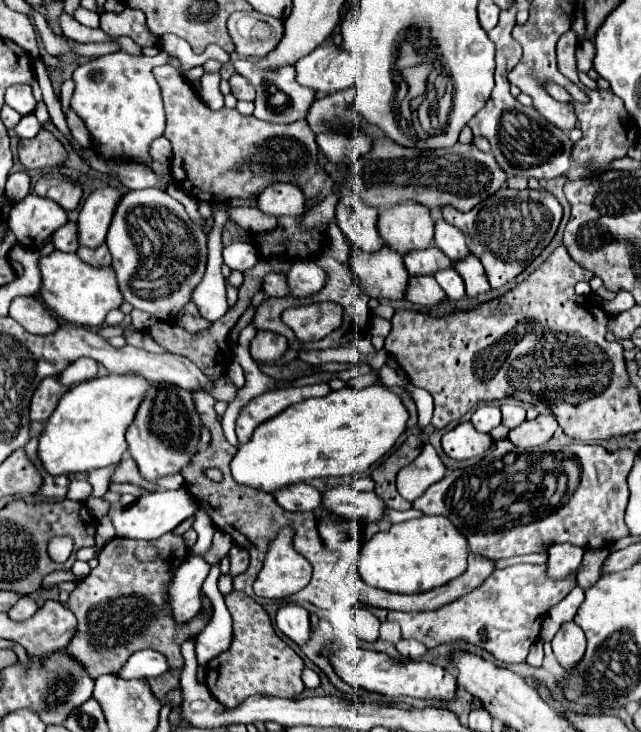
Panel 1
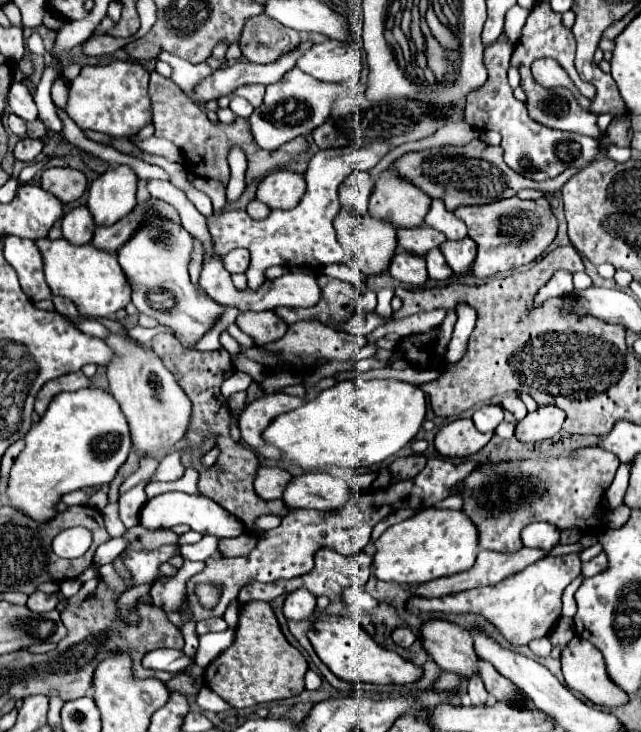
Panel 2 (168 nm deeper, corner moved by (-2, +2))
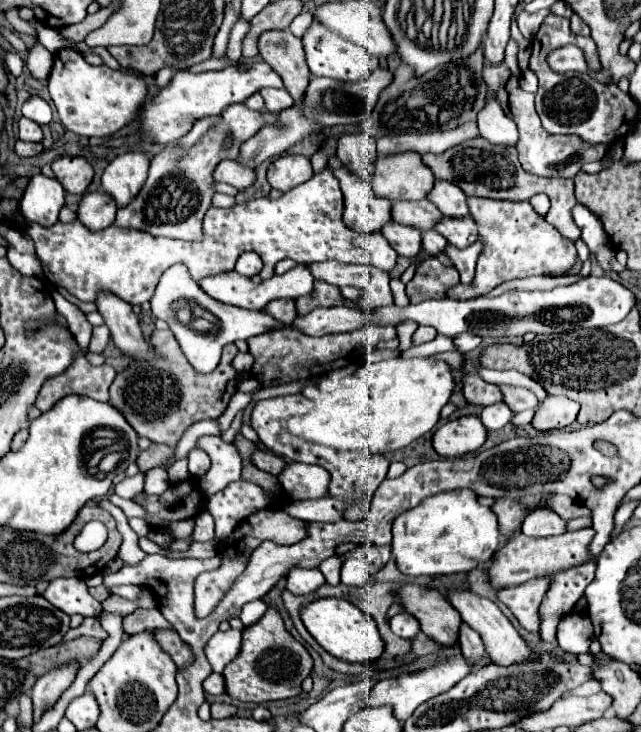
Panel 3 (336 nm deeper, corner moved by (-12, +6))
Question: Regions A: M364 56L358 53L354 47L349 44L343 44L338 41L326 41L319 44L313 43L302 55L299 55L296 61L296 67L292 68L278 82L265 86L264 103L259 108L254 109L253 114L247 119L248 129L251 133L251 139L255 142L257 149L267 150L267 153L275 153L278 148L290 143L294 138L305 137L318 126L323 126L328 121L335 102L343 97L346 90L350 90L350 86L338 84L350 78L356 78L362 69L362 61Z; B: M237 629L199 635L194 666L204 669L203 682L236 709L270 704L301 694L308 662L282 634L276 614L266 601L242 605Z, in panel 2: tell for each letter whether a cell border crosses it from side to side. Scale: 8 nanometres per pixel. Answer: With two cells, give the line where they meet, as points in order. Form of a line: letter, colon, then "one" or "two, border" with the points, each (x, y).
A: two, border (296, 67), (322, 81), (337, 83)
B: two, border (235, 630), (231, 643), (205, 669)

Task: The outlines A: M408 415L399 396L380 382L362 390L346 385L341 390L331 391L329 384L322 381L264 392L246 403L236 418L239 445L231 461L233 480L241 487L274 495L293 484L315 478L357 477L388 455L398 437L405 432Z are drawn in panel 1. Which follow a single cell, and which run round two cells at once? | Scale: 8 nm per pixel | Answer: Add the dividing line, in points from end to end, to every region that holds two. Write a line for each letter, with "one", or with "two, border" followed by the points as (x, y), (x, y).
A: two, border (330, 391), (289, 405), (262, 421), (251, 436), (239, 444)

